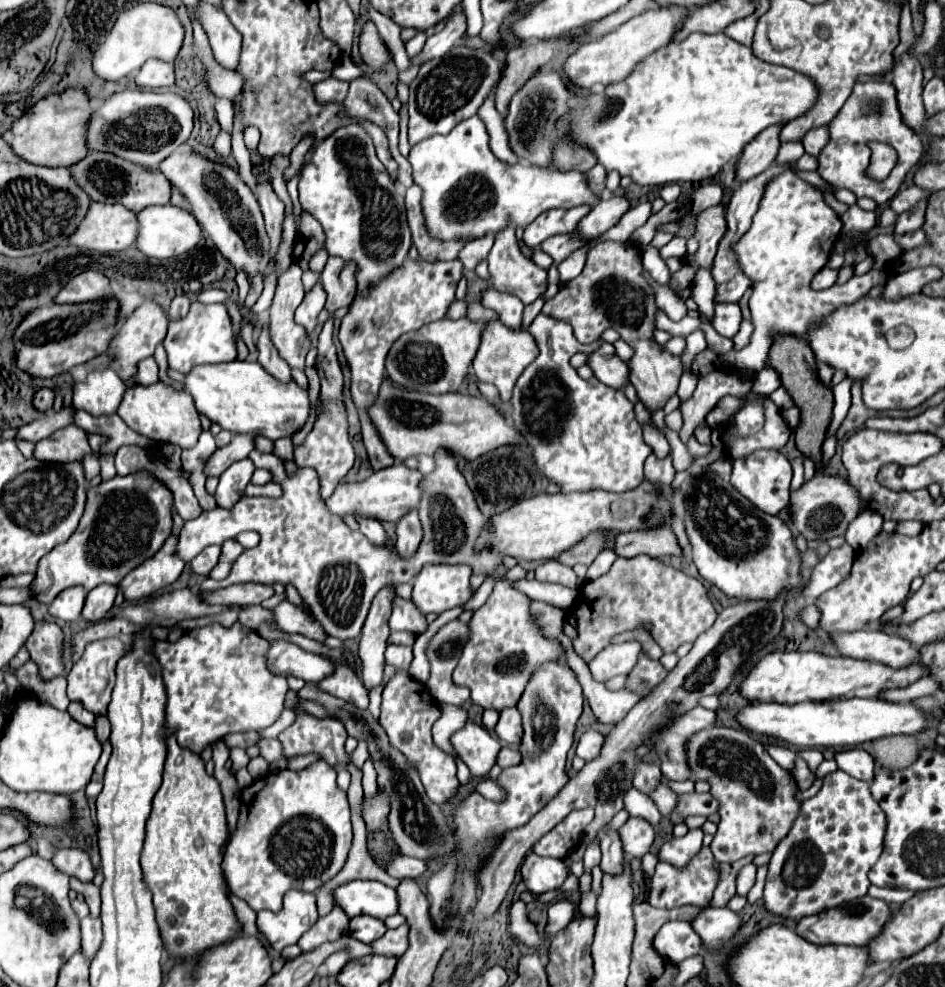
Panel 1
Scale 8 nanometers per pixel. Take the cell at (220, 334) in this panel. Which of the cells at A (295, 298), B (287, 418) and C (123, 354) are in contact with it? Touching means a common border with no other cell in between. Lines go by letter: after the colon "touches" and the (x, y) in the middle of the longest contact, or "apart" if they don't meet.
A: apart
B: touches (211, 363)
C: touches (164, 313)

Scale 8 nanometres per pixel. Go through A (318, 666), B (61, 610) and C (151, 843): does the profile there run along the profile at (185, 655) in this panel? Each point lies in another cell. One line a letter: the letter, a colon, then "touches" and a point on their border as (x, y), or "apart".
A: touches (266, 664)
B: apart
C: touches (181, 746)

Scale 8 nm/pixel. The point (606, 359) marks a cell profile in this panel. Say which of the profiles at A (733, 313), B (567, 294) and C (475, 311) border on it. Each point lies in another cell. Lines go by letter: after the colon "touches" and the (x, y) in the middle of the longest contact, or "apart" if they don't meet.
A: apart
B: touches (627, 371)
C: apart

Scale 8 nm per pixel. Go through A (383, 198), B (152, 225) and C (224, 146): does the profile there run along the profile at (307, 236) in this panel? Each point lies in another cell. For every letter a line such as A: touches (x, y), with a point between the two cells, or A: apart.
A: touches (320, 225)
B: apart
C: apart

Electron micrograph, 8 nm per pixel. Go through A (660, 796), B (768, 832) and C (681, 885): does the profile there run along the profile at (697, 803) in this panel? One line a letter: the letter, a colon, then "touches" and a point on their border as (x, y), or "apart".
A: touches (676, 808)
B: touches (716, 799)
C: apart

